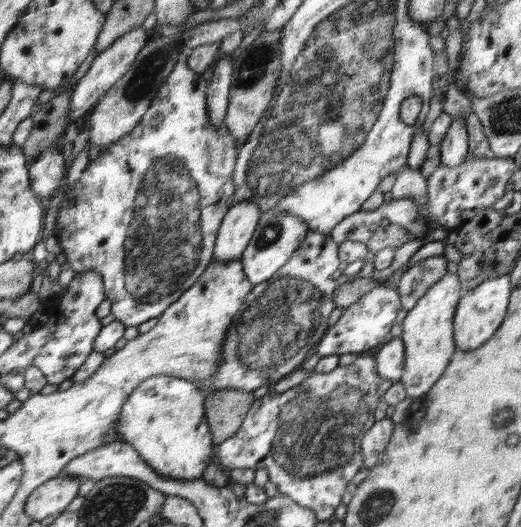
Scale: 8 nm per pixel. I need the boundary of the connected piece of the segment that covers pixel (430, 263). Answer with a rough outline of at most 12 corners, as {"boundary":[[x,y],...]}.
{"boundary":[[432,256],[408,268],[398,294],[409,311],[445,275],[448,259]]}

